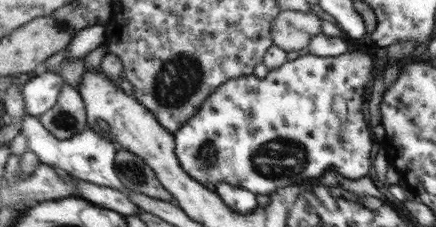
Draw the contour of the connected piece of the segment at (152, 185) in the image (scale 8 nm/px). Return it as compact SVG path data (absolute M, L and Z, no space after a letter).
M121 148L115 154L115 173L128 190L174 203L171 193L163 187L163 183L155 175L150 165L143 160L143 157Z

